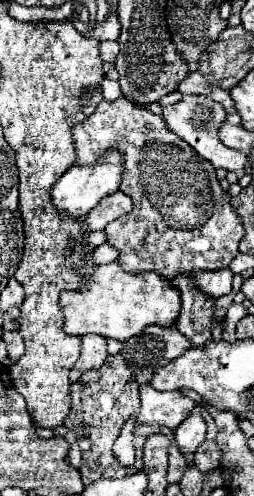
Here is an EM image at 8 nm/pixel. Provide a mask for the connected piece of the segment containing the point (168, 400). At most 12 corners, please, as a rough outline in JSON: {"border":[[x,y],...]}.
{"border":[[141,389],[137,425],[177,429],[195,403],[181,391]]}

